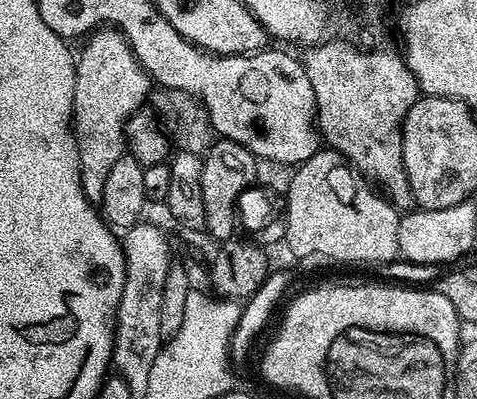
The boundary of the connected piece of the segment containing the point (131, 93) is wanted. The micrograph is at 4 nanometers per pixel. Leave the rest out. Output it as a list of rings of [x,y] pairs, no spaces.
[[[98,28],[85,39],[86,47],[77,51],[74,71],[76,72],[76,88],[74,89],[74,139],[78,145],[80,156],[80,184],[84,188],[84,196],[95,204],[101,203],[104,187],[108,180],[108,171],[127,153],[126,125],[137,110],[143,109],[146,93],[152,87],[152,79],[136,60],[132,48],[126,38],[114,28]]]

